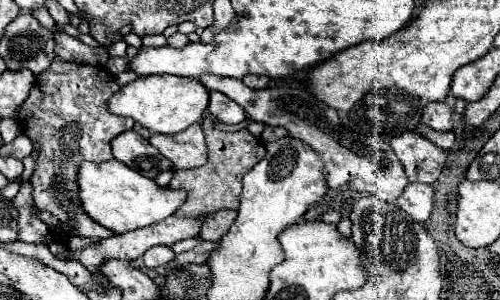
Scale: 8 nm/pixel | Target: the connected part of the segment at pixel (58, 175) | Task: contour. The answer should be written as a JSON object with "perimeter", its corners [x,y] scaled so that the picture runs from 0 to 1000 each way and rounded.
{"perimeter":[[[108,197],[100,230],[88,250],[72,257],[72,290],[60,303],[64,317],[44,350],[36,397],[48,443],[60,463],[80,470],[80,517],[72,530],[72,570],[60,603],[68,623],[68,677],[84,703],[100,703],[124,743],[148,757],[148,770],[164,790],[200,790],[212,797],[224,777],[204,750],[188,743],[160,683],[152,570],[164,530],[204,543],[224,530],[220,470],[264,430],[268,403],[260,390],[224,383],[212,357],[216,330],[240,297],[228,250],[216,243],[204,217],[176,210],[132,210]]]}

